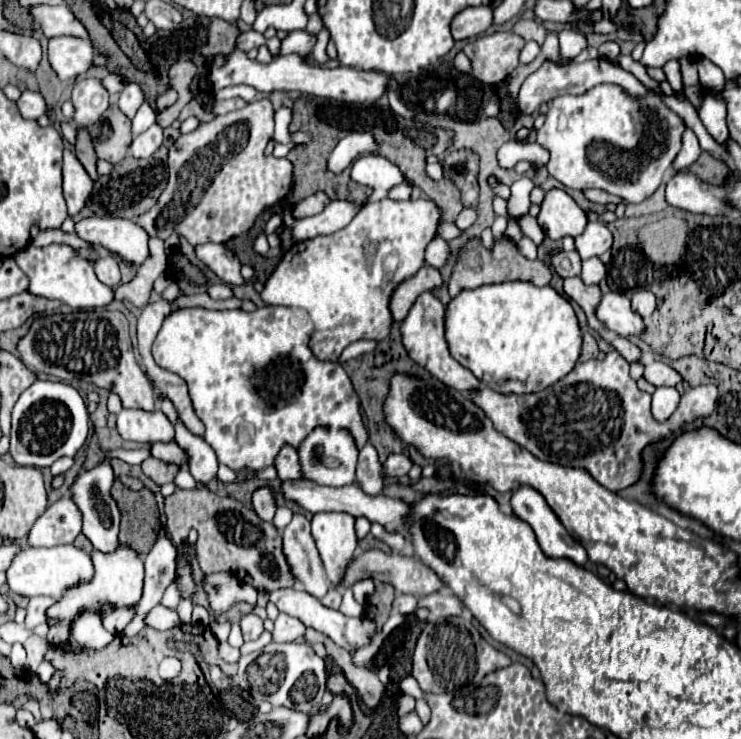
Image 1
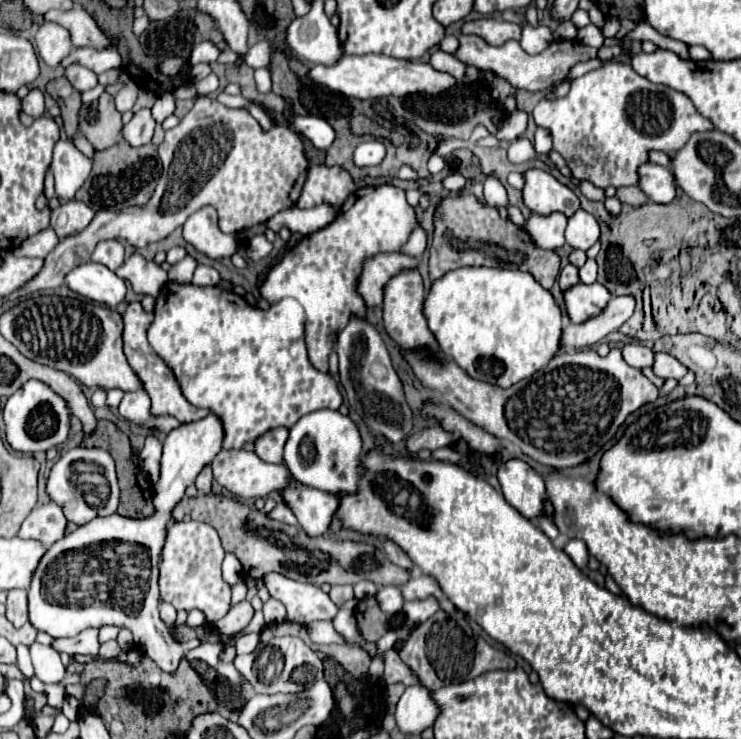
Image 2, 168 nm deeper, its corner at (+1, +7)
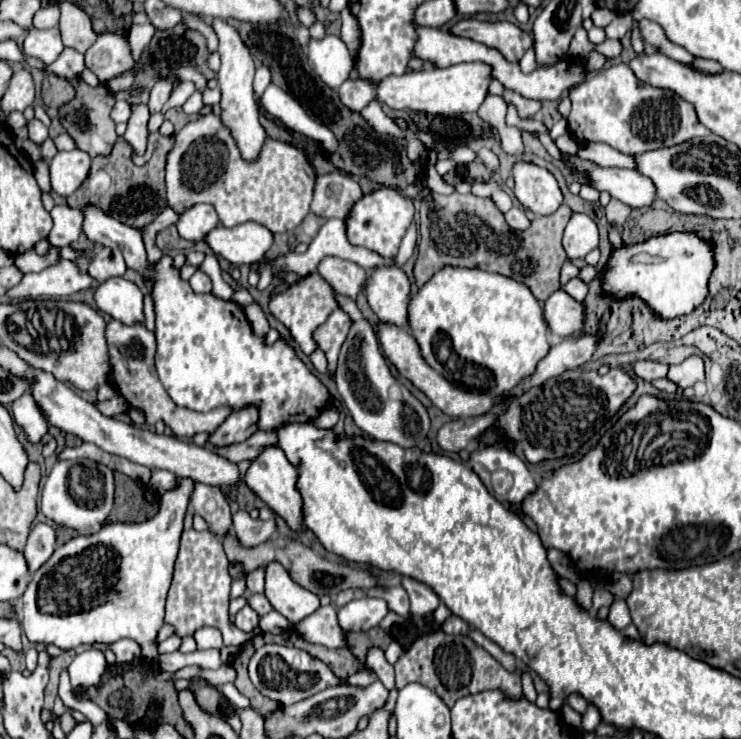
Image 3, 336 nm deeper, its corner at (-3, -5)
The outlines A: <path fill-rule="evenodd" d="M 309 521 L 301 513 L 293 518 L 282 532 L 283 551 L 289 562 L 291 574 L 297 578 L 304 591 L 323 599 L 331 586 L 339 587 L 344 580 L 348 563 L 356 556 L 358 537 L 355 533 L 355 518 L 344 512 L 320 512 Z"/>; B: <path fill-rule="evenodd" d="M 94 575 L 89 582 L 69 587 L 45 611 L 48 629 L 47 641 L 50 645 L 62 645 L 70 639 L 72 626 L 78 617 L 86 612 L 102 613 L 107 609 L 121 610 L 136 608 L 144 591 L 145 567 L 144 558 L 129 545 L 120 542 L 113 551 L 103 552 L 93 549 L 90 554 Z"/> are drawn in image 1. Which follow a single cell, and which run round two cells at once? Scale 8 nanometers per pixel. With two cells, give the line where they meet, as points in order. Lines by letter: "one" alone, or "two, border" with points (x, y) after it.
A: two, border (310, 521), (309, 529), (312, 540), (319, 552), (322, 567), (331, 585)
B: one

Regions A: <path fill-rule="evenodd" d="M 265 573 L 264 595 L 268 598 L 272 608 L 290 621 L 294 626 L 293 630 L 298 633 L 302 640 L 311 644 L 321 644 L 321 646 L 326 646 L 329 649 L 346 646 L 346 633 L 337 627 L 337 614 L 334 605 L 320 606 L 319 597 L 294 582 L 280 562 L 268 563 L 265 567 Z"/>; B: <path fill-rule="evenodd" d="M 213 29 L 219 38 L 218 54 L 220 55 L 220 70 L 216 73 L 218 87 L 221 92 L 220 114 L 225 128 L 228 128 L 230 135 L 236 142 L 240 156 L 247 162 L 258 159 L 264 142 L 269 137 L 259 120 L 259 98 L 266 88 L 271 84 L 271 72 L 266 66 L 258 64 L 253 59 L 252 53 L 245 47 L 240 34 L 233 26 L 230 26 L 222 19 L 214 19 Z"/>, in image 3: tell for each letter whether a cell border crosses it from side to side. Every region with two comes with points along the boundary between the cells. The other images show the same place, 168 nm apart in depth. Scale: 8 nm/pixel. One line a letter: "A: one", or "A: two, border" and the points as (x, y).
A: two, border (319, 605), (306, 615), (293, 625)
B: two, border (256, 65), (252, 90), (258, 99)

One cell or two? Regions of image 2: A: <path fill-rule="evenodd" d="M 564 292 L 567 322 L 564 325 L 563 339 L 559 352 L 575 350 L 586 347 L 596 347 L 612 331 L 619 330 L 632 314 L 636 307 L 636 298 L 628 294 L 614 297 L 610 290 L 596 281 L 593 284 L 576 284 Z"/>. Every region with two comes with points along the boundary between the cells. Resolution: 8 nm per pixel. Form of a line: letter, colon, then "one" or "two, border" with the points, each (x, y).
A: two, border (615, 297), (596, 317), (579, 324), (567, 321)

